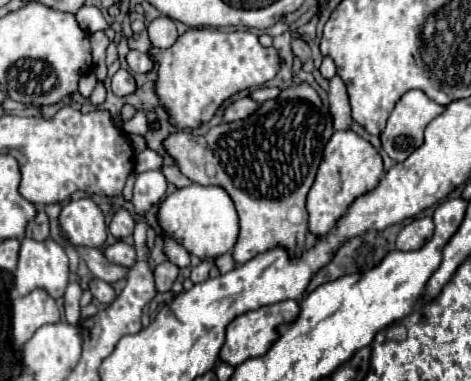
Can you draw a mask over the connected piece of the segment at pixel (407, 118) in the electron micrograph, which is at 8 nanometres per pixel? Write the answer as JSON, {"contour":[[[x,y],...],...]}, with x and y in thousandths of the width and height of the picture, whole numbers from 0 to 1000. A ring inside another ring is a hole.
{"contour":[[[892,236],[862,241],[824,310],[820,341],[807,352],[815,399],[837,425],[858,425],[900,362],[900,336],[943,283]]]}

